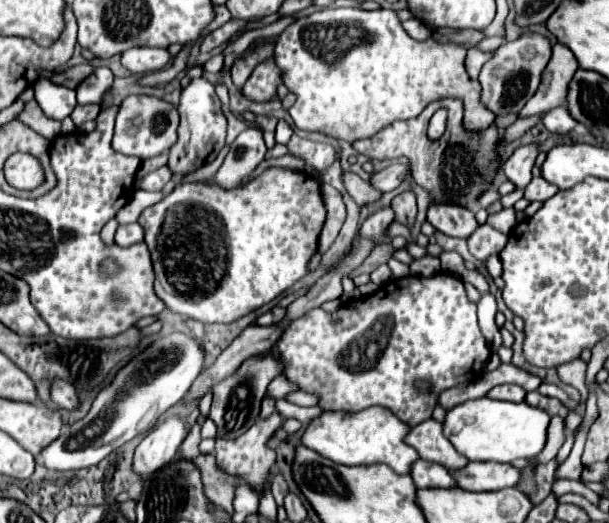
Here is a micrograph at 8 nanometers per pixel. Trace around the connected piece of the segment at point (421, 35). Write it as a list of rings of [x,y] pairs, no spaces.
[[[411,18],[411,20],[405,20],[403,24],[403,30],[413,38],[413,40],[427,40],[427,38],[431,38],[431,30],[427,30],[419,20],[415,20],[415,18]]]

